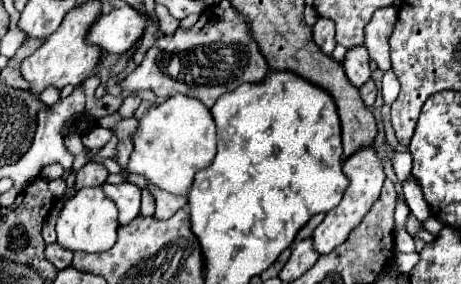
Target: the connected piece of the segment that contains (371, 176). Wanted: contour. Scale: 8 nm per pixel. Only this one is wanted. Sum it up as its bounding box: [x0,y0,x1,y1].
[312,144,386,254]

